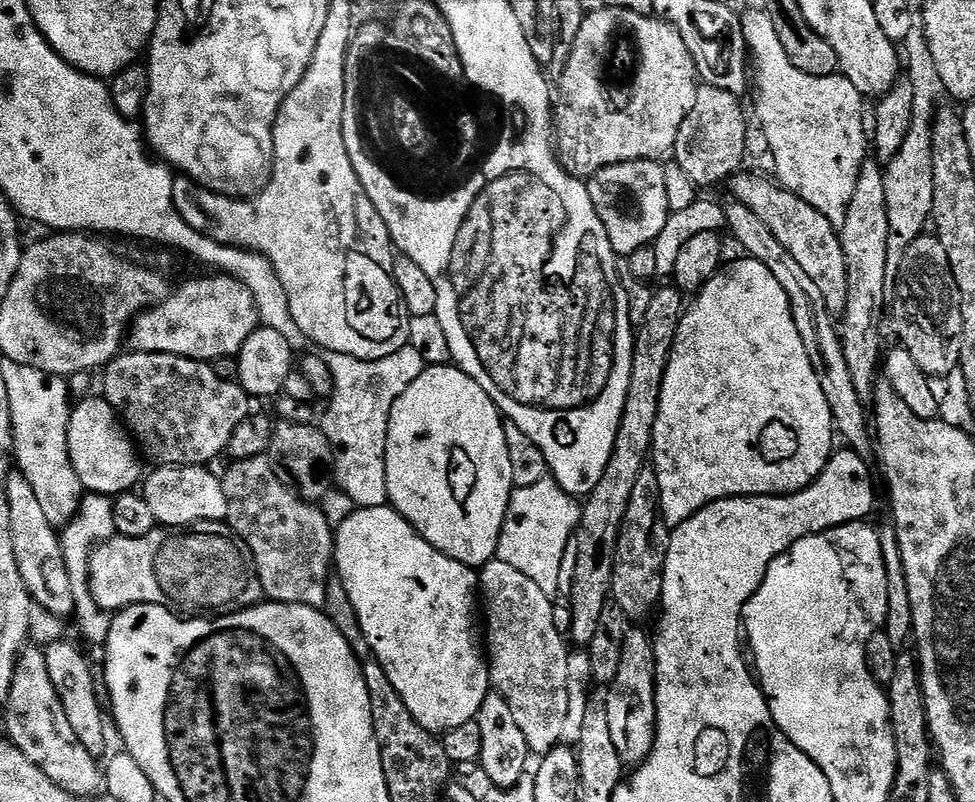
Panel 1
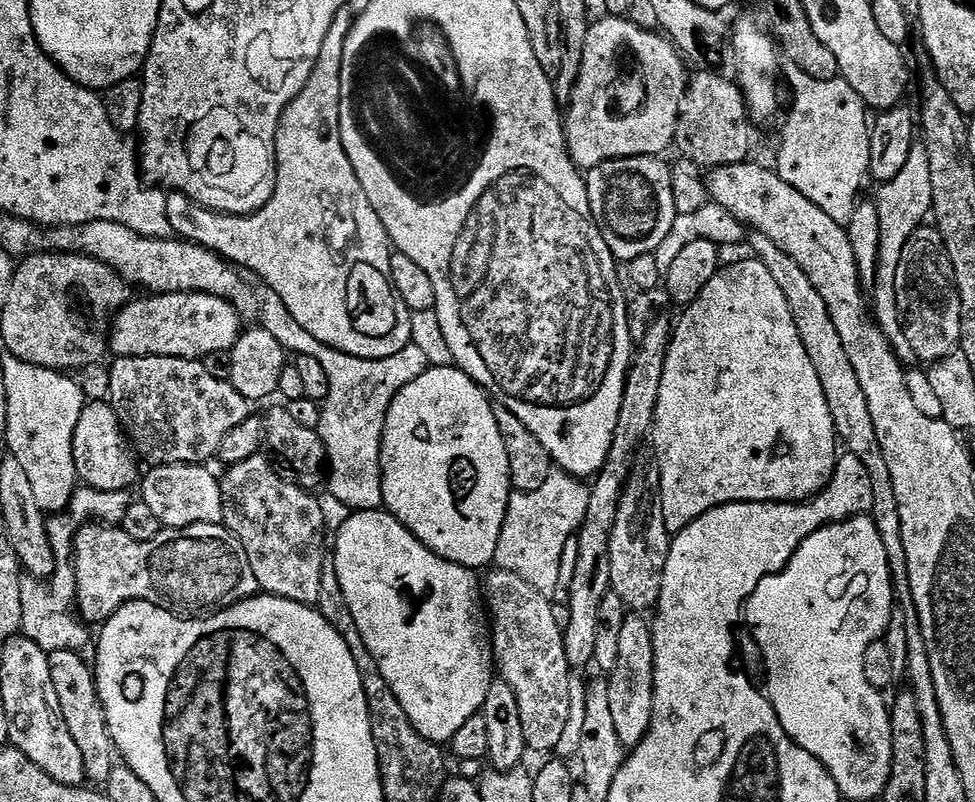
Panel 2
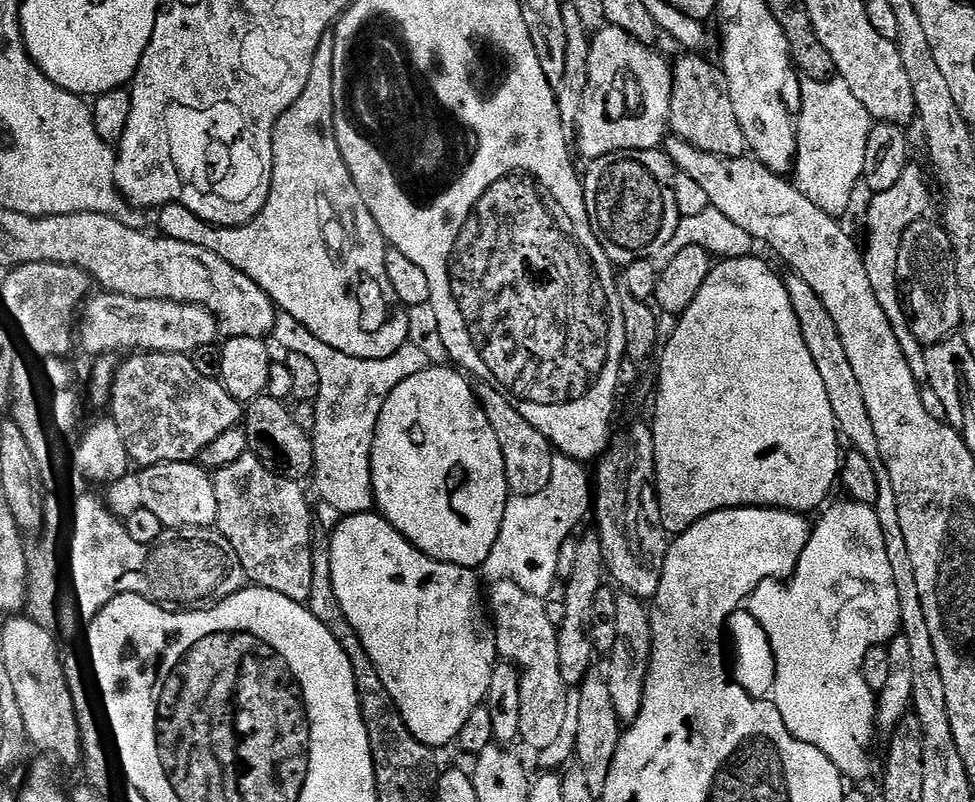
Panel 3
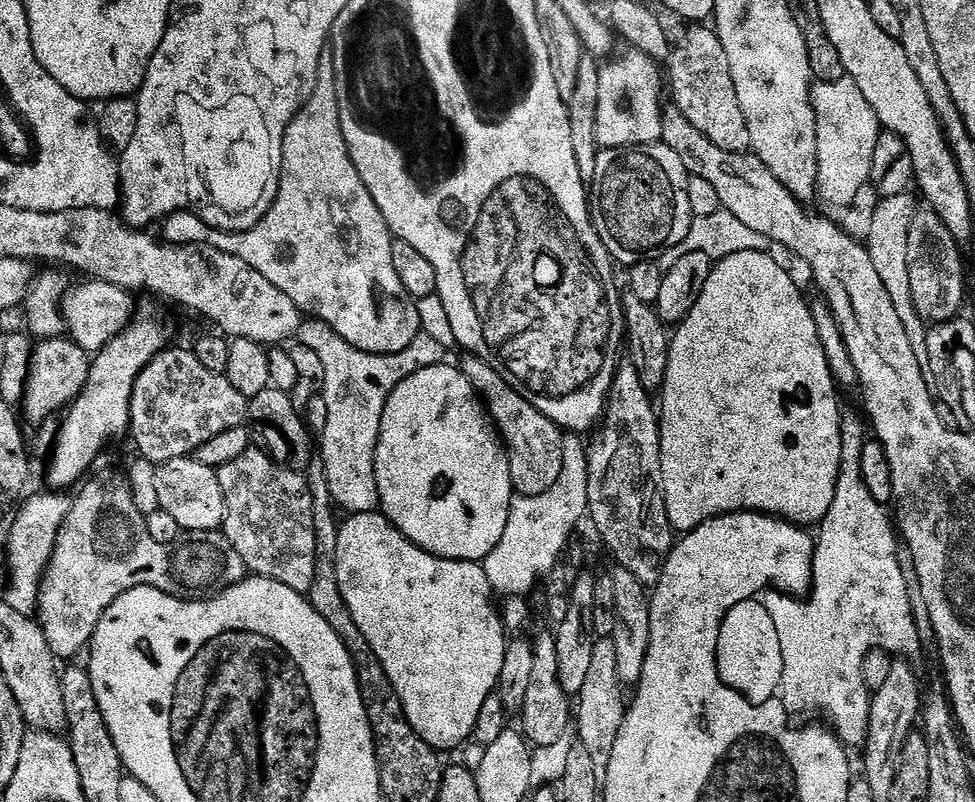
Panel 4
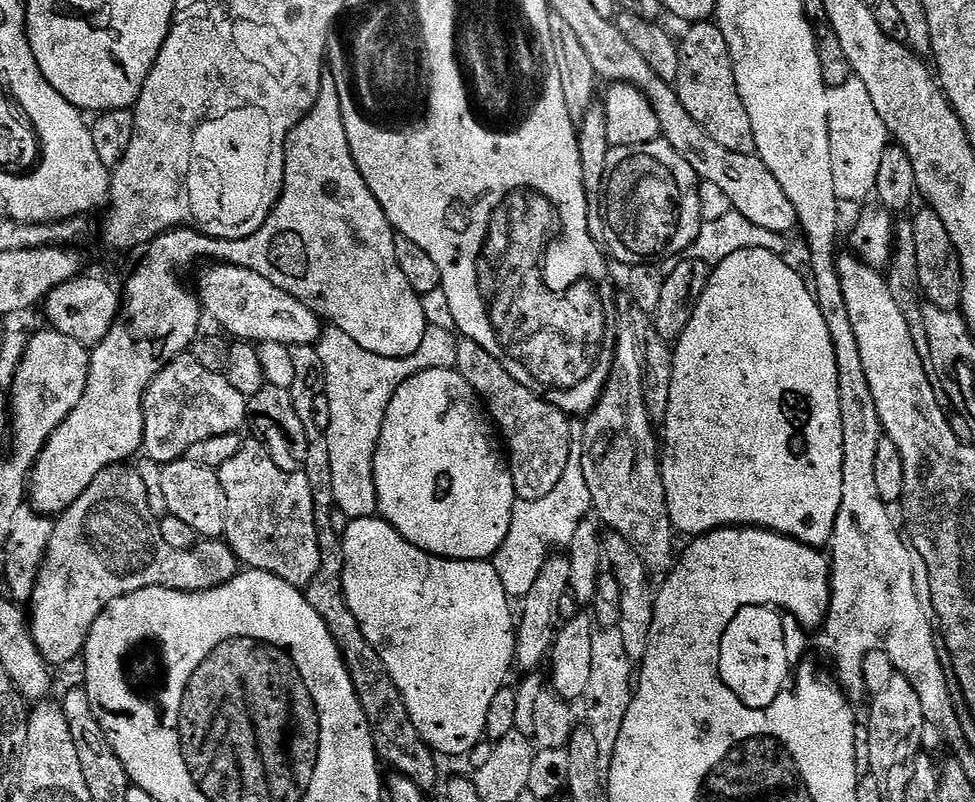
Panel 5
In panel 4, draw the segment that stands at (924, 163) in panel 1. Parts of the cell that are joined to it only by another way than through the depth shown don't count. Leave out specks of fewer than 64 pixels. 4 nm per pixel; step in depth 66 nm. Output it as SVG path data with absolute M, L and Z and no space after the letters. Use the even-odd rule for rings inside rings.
M910 192L902 195L883 197L872 214L868 228L868 240L866 239L866 247L870 254L870 260L875 268L877 268L877 273L881 276L882 284L885 286L886 292L894 304L898 318L901 319L902 326L905 327L906 338L909 339L910 346L913 347L914 354L917 355L922 376L926 381L926 388L931 392L932 396L936 398L938 397L938 387L929 365L928 345L926 345L928 326L917 313L917 308L914 306L913 290L910 285L910 227L917 213L920 211L919 201L917 200L916 202L915 199L917 200L917 197Z

